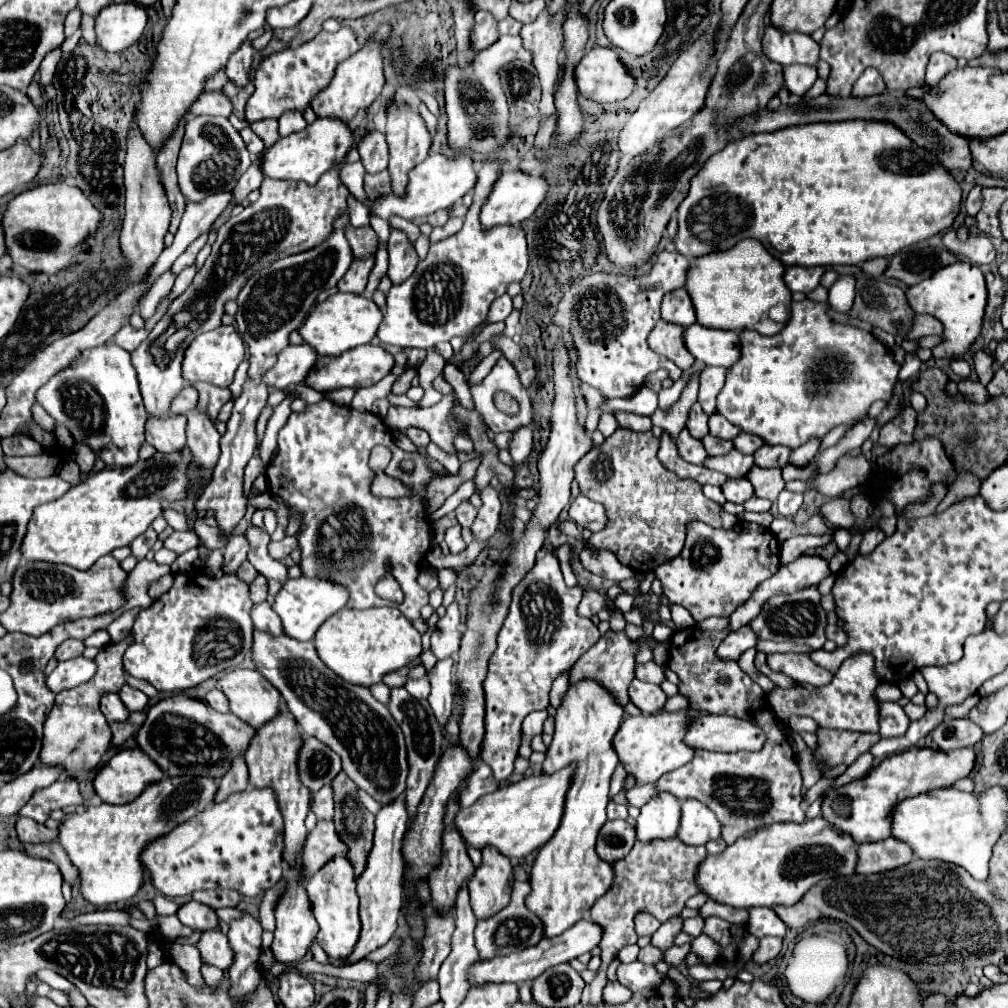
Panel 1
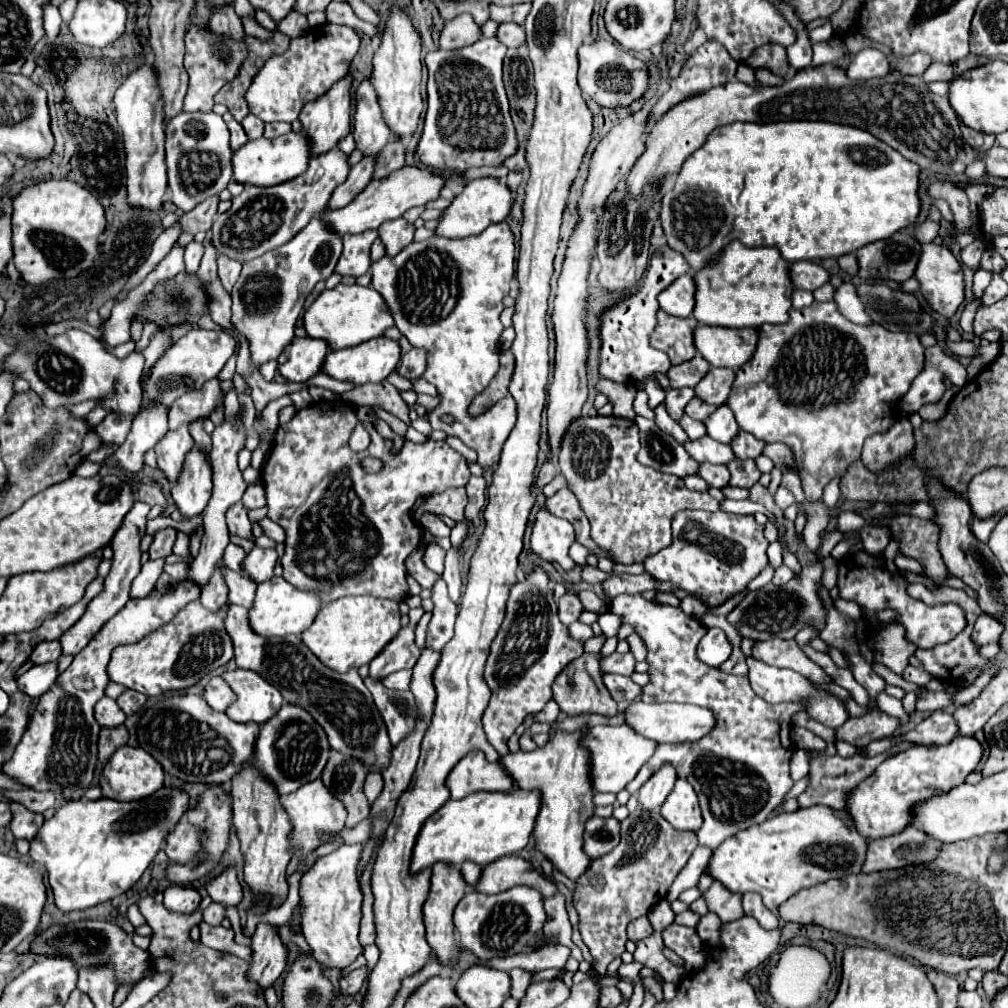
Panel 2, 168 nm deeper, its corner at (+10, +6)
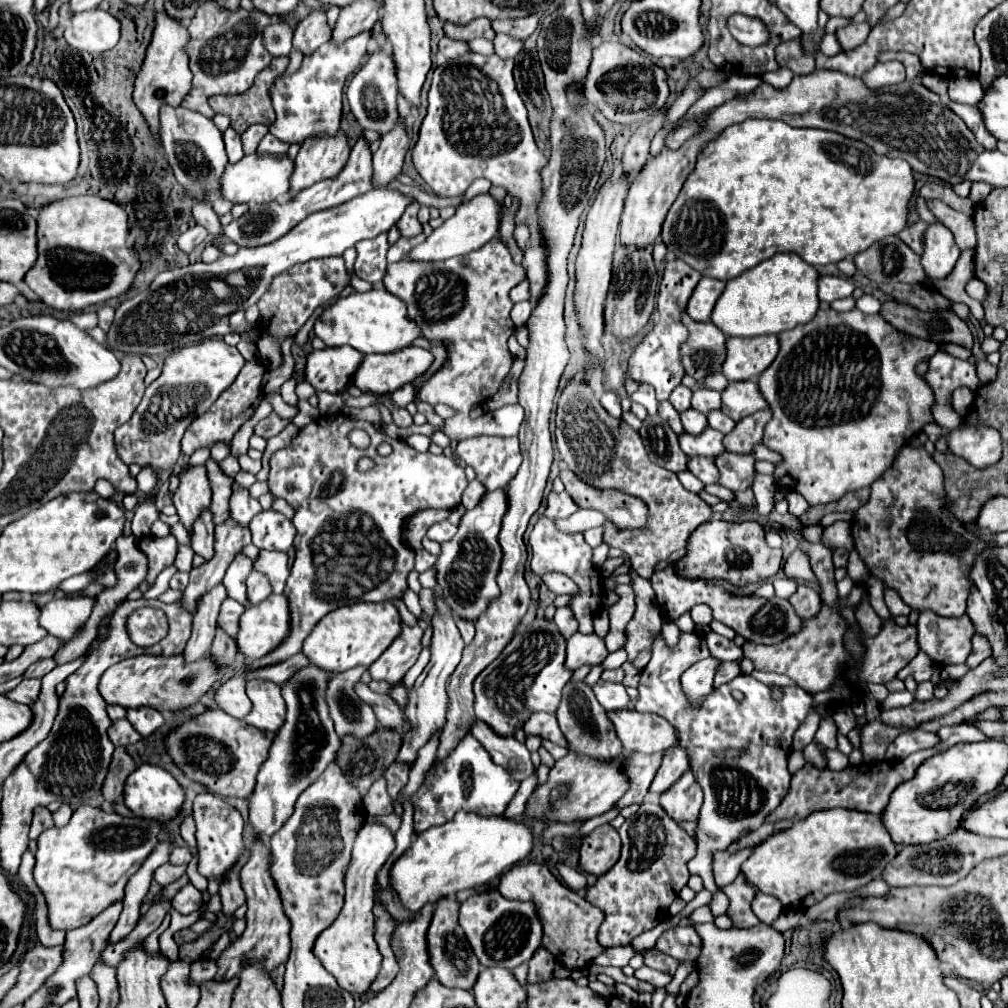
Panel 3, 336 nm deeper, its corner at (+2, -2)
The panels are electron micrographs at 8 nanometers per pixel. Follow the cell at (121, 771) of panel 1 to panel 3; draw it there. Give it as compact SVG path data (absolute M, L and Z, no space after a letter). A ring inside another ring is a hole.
M141 764L125 784L125 806L129 806L135 816L139 818L149 818L149 820L159 820L159 822L169 822L179 816L181 806L185 800L185 792L179 786L179 782L163 768L153 766L153 764Z

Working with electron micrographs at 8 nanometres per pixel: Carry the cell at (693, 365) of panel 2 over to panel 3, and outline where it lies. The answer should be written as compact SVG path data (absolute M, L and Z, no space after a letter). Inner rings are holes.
M711 374L709 378L705 378L705 380L701 382L701 386L709 386L709 388L715 388L715 390L719 390L719 392L723 392L723 390L727 388L727 384L729 384L729 380L727 380L723 374Z

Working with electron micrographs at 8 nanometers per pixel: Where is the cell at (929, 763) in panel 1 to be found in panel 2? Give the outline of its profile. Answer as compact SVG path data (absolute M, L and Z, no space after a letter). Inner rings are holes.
M957 736L945 746L911 746L885 762L881 762L869 778L865 778L849 796L847 812L855 822L857 832L867 840L885 838L889 834L901 832L909 826L909 808L925 798L943 794L957 784L963 784L965 778L975 770L983 754L981 744L971 736Z

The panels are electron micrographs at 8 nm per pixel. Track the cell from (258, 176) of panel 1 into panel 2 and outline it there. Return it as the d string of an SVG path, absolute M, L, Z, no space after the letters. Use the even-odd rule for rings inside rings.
M219 196L207 198L205 202L201 202L199 206L195 206L191 212L181 216L181 226L185 232L197 234L197 232L209 232L211 224L215 220L217 214L217 204L219 204Z

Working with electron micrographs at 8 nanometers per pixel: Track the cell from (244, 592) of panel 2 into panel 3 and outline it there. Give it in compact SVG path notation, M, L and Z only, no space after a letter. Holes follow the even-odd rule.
M239 552L233 562L229 564L227 572L225 572L225 578L223 578L223 584L227 588L227 596L245 604L245 578L249 576L251 572L251 558L247 558L243 552Z

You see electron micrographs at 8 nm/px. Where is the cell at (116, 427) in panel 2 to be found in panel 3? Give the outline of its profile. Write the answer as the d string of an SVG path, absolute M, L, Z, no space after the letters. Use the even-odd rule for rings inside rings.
M209 338L167 356L161 376L151 386L147 386L133 418L115 430L117 456L127 466L149 466L155 472L175 466L181 456L179 442L185 430L197 416L209 410L209 406L221 396L223 390L235 382L243 364L245 358L239 354L239 350L225 344L221 338Z

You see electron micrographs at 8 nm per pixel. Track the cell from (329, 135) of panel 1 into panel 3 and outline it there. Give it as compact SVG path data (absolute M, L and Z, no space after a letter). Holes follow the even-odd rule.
M243 156L237 164L227 164L221 176L221 196L233 204L265 204L289 192L293 160L287 156Z

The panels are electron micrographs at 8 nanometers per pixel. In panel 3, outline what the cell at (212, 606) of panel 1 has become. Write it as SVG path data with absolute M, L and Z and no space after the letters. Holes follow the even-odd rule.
M141 654L135 658L121 660L103 672L99 680L99 694L107 704L119 704L123 708L141 708L149 706L155 710L179 710L195 704L223 674L213 674L209 666L209 656L205 662L185 664L183 656L157 658Z

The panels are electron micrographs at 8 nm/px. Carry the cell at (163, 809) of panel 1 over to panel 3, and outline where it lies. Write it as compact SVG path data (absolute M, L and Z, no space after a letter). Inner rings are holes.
M79 806L69 824L45 830L37 838L35 882L47 902L49 926L55 930L73 930L95 918L105 906L125 894L125 882L139 870L147 854L157 844L161 822L123 818L117 812L105 812L95 806Z

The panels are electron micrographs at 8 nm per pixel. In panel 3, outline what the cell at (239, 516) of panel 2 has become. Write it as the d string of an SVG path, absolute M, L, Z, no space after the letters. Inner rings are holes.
M233 484L233 494L229 500L229 506L231 506L233 520L237 520L241 526L247 526L249 518L253 518L253 514L257 514L257 510L261 510L259 500L251 498L249 490L239 484Z

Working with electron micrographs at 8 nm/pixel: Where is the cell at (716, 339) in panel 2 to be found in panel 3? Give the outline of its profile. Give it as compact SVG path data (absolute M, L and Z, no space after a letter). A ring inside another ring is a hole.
M755 336L755 338L727 338L729 356L723 366L723 374L731 382L753 380L779 354L777 336Z

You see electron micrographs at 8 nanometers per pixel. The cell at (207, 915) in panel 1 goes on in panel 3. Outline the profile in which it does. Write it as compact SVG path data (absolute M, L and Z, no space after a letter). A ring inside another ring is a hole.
M187 884L185 888L181 888L173 898L173 908L181 914L191 914L191 912L199 910L201 904L203 904L201 892L193 884Z

